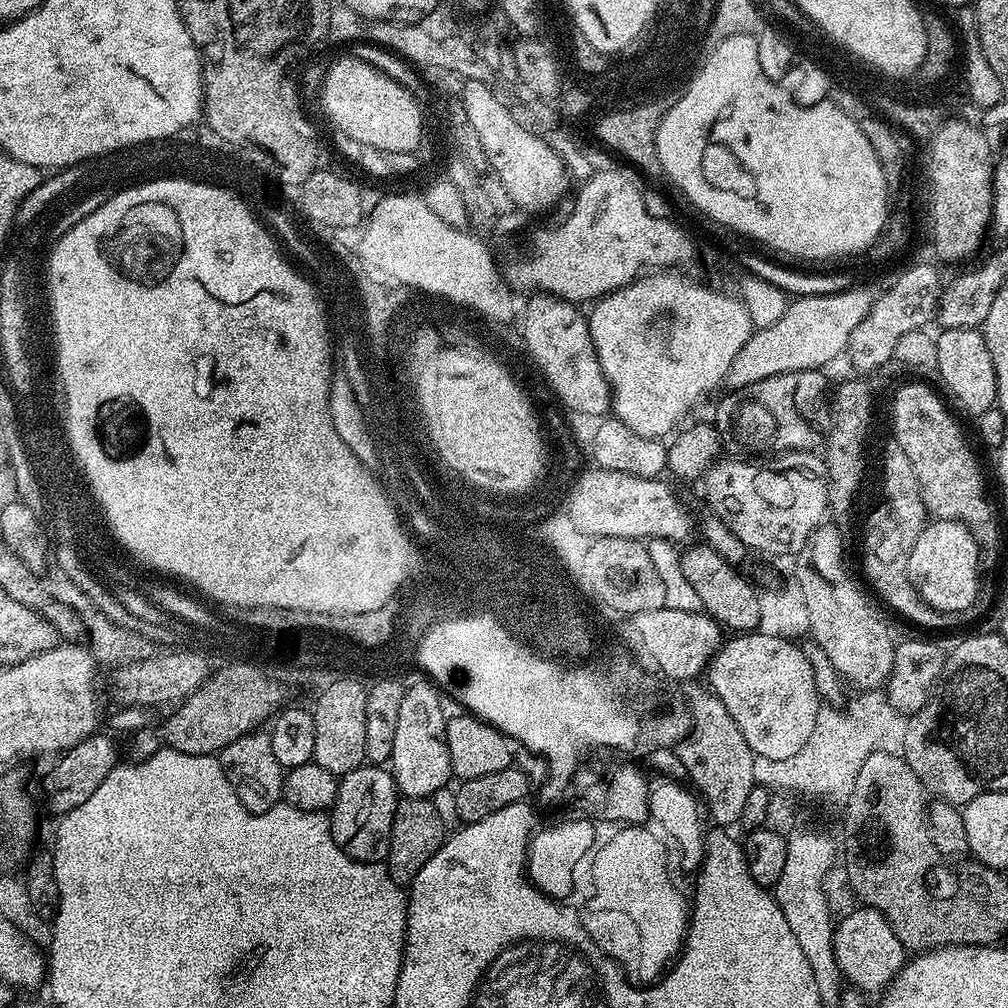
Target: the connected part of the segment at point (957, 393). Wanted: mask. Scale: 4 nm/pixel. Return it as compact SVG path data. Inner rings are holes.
M945 328L936 336L938 366L935 375L948 387L950 395L964 412L979 418L996 404L996 375L994 358L986 347L986 338L980 328Z

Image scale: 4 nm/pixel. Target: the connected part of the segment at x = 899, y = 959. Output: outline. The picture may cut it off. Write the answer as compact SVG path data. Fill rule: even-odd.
M867 906L857 907L857 912L849 916L839 917L832 934L834 958L840 968L840 975L848 980L861 993L883 993L892 979L900 974L906 964L906 949L903 942L894 934L890 922L878 910Z

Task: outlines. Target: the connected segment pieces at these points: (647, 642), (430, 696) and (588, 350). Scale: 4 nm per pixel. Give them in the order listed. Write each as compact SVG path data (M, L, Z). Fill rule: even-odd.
M673 608L646 610L643 618L637 618L634 624L628 624L624 631L628 645L635 649L640 660L655 668L661 668L670 674L670 680L692 682L696 675L707 669L712 655L720 649L722 629L711 616L703 611L687 612Z
M421 678L403 689L390 759L392 779L401 797L429 797L440 788L449 787L453 779L450 754L446 746L446 711L440 701L442 692L431 679ZM449 780L449 781L448 781Z
M532 294L527 298L528 305L522 308L522 344L524 348L528 347L533 362L548 379L553 394L580 416L607 417L612 406L612 394L590 338L587 315L583 311L580 313L581 309L575 303L562 297Z

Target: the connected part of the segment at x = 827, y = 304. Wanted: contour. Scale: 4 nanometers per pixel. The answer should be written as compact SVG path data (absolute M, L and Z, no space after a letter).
M854 284L847 290L830 295L793 299L778 322L753 331L742 350L734 356L730 370L724 375L723 387L727 391L736 391L778 373L826 367L824 365L847 351L850 334L870 312L875 297L875 291Z

